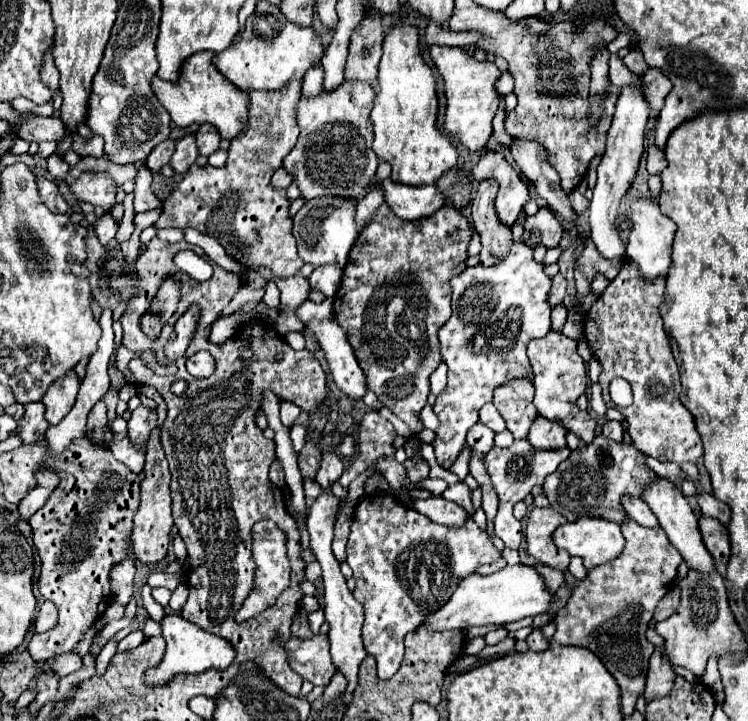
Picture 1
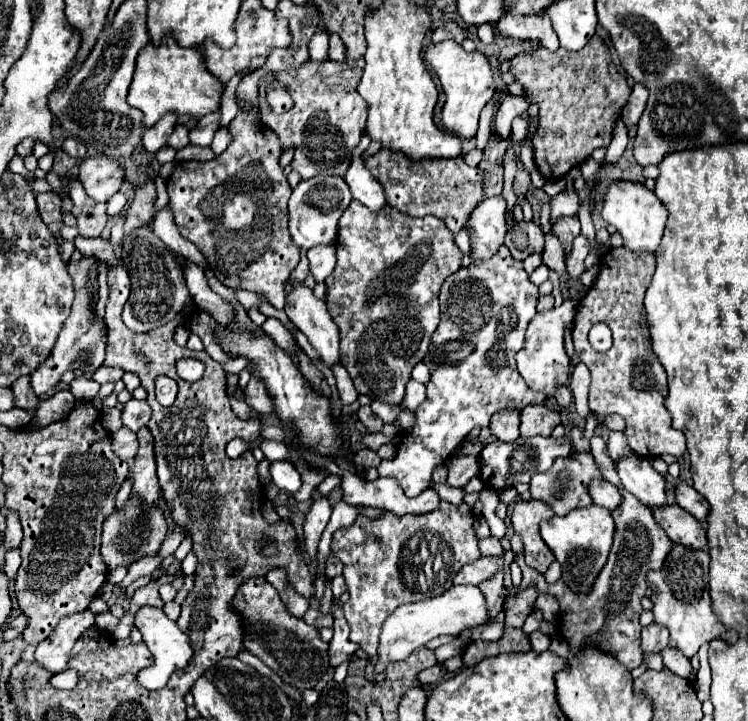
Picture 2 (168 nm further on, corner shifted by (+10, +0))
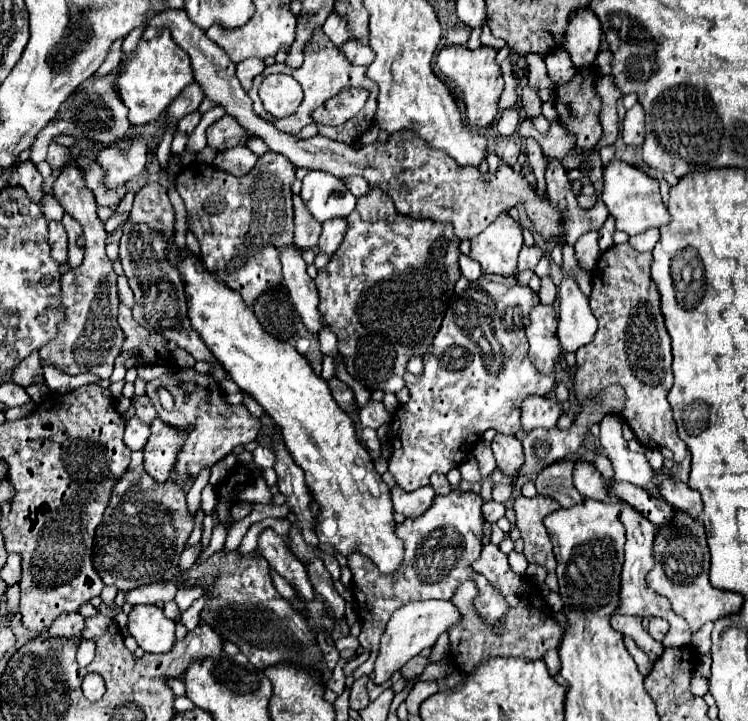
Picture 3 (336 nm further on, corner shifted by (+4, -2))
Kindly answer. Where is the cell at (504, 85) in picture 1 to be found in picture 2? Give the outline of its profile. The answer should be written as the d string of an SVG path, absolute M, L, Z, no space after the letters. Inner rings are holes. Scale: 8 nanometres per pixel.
M511 93L505 94L504 98L500 101L494 119L495 130L502 139L509 137L514 118L517 117L517 115L521 115L523 111L526 111L528 106L529 104L524 97L516 96Z

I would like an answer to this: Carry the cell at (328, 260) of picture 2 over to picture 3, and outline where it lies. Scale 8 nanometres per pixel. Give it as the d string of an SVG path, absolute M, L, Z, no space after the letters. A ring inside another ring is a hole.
M329 220L329 224L323 224L323 232L321 232L319 244L317 244L321 254L333 256L337 252L339 244L343 240L343 234L345 234L345 226L347 226L345 220Z

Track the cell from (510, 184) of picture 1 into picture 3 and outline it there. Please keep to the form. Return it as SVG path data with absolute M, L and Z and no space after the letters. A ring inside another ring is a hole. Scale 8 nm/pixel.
M507 212L499 214L479 236L471 240L471 258L477 260L483 272L515 274L517 254L523 246L521 226Z

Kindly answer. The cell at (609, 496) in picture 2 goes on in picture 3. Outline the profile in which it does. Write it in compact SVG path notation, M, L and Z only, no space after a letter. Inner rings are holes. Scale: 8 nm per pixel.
M581 460L575 462L573 482L575 482L575 488L585 498L593 498L593 500L599 500L599 502L609 500L609 488L607 488L601 472L591 462L581 462Z

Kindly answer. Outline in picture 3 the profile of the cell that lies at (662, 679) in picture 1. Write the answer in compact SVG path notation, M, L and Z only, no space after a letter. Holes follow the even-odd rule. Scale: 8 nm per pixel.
M651 618L651 624L649 624L649 630L647 630L653 640L661 642L665 638L665 634L669 632L669 622L665 622L663 618Z

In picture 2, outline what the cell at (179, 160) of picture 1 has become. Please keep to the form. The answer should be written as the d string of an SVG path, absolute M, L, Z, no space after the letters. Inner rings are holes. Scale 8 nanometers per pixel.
M179 124L179 126L173 130L173 134L169 136L169 142L167 142L167 144L169 144L169 146L173 146L175 150L185 148L185 146L189 144L189 130L187 130L187 126Z

